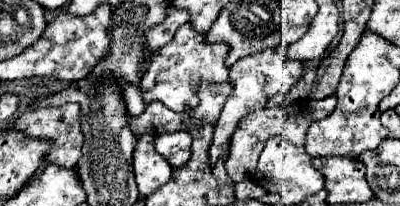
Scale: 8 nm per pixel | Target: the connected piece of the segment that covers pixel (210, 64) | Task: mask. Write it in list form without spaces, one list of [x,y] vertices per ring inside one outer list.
[[[189,24],[181,26],[173,36],[173,40],[151,56],[149,68],[139,84],[143,102],[151,104],[157,100],[163,102],[173,112],[193,110],[195,106],[199,106],[197,92],[203,82],[209,84],[229,82],[229,68],[223,66],[225,58],[227,58],[227,46],[219,46],[219,44],[207,46],[203,42],[203,34],[195,34],[195,30],[189,30]]]

